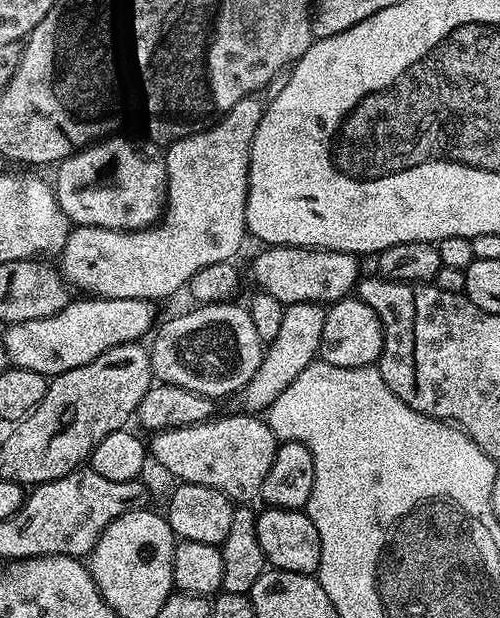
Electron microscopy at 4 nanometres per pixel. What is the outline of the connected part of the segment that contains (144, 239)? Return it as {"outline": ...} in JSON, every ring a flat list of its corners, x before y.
{"outline":[[260,98,241,99,239,105,220,119,214,127,188,135,168,144,164,152,167,194,159,222,142,231,116,231,102,227,74,226,64,249,59,252,59,270,70,288,89,297,103,299,147,299,158,301,184,288,207,265,236,260,247,240,245,206,249,196,249,162,253,138,261,124,263,103]]}

